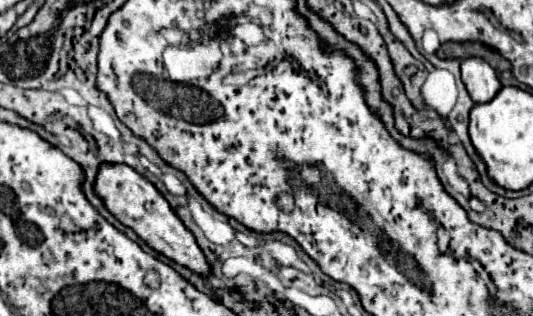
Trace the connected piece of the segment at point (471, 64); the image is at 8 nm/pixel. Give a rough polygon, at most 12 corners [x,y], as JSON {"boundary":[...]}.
{"boundary":[[482,58],[462,60],[462,82],[478,104],[502,88]]}

